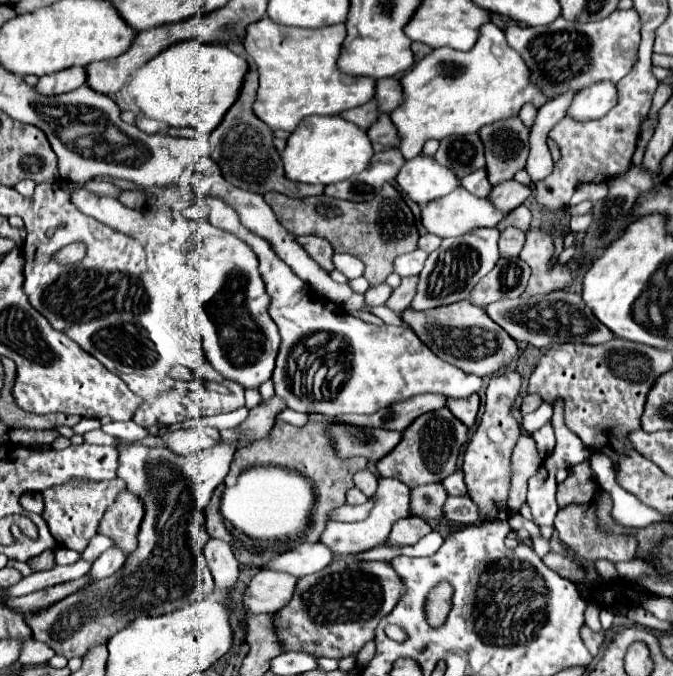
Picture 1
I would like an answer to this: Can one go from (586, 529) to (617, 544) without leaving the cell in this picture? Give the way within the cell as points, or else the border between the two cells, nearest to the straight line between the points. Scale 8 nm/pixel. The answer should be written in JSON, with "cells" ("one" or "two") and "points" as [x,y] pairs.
{"cells":"one","points":[[601,539]]}

